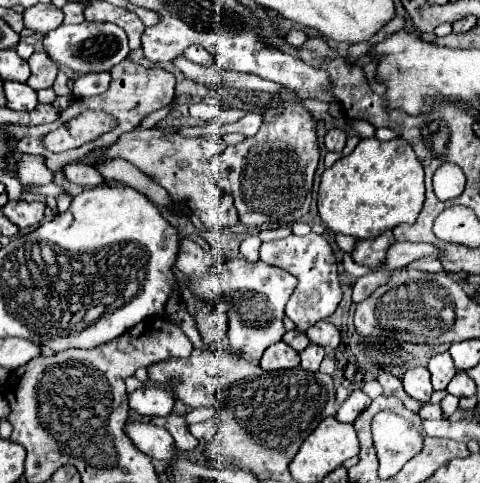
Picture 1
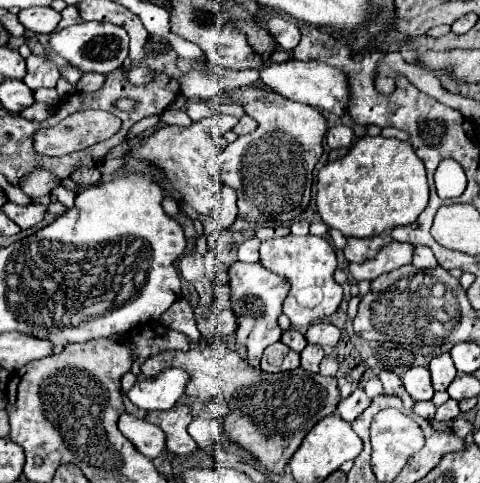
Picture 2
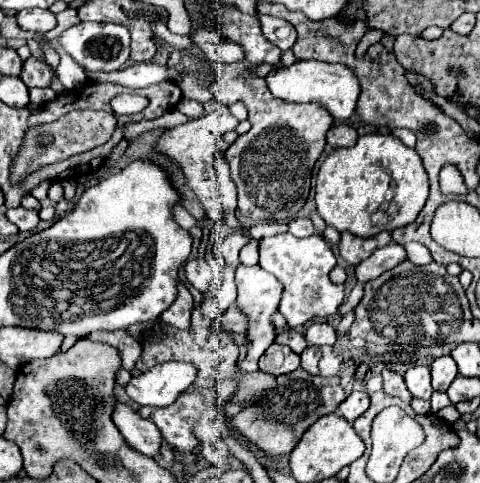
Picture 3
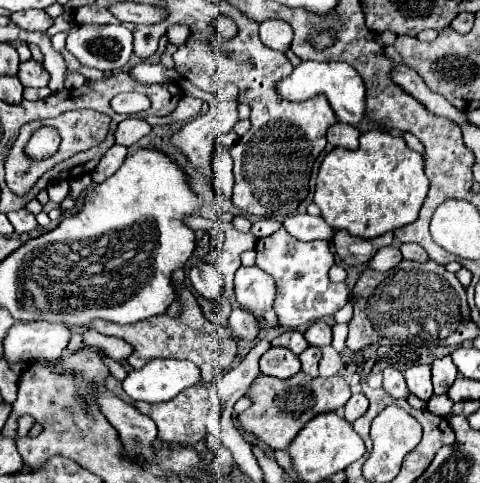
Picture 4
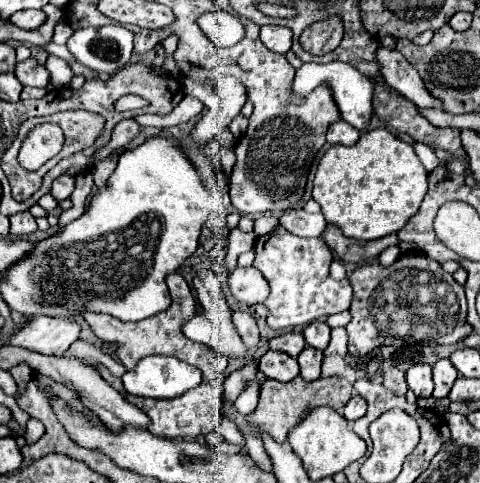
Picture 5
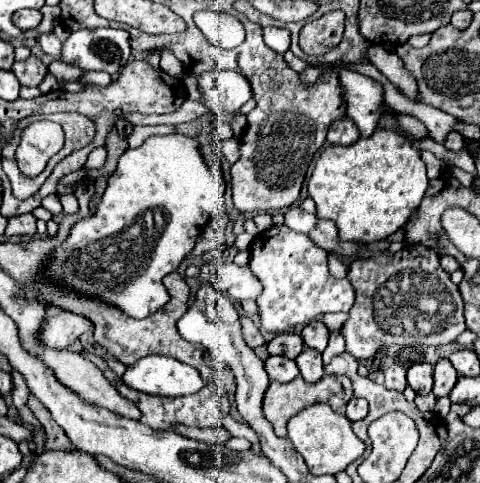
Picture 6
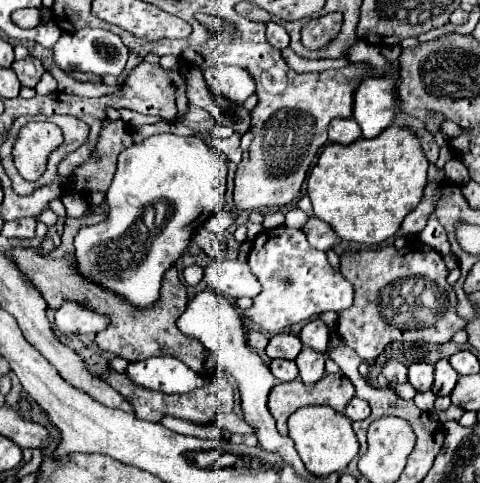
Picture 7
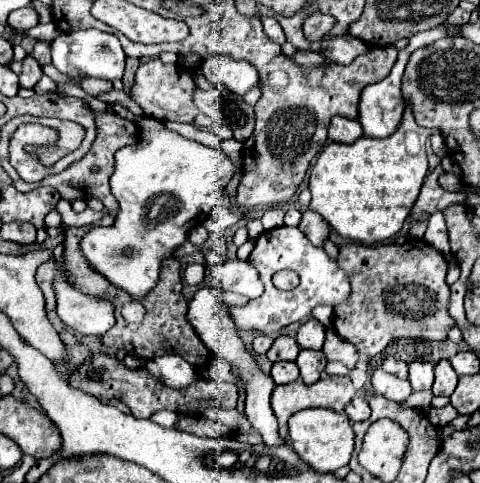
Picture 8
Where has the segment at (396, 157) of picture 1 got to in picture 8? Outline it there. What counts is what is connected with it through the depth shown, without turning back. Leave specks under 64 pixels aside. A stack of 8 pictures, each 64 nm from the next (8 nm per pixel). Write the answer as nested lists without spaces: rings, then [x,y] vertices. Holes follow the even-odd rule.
[[[409,106],[398,130],[386,138],[366,138],[358,120],[334,116],[328,126],[328,138],[332,142],[324,146],[310,172],[310,210],[320,214],[344,240],[372,246],[392,238],[410,214],[420,194],[418,186],[424,184],[428,174],[425,143],[431,134],[431,129],[416,124]]]

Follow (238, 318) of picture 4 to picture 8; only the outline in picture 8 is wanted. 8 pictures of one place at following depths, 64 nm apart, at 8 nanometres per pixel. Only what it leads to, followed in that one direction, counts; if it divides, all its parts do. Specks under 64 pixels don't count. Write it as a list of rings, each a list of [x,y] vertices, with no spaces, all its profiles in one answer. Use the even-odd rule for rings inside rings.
[[[260,334],[254,338],[252,348],[257,354],[266,354],[270,346],[273,344],[274,339],[268,335]]]

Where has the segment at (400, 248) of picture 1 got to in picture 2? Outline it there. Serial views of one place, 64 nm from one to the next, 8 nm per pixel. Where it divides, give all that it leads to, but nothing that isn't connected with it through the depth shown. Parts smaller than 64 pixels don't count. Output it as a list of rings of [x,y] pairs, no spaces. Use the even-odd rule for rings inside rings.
[[[390,242],[382,252],[368,260],[368,264],[350,264],[348,272],[355,280],[372,280],[376,276],[390,272],[394,268],[400,268],[404,264],[410,264],[414,256],[414,246],[412,244],[402,244],[402,242]]]

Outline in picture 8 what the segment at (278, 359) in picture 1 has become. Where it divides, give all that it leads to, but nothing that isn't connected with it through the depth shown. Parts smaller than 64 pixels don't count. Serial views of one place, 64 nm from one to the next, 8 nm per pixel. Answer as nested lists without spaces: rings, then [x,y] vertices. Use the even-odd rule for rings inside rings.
[[[276,362],[272,366],[272,378],[276,384],[288,384],[298,378],[298,368],[294,362]]]

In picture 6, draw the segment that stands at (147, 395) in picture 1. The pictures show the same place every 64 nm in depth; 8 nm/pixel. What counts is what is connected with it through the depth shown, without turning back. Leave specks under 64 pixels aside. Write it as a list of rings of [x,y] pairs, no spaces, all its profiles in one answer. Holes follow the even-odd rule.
[[[170,356],[140,358],[124,372],[122,382],[132,390],[152,396],[184,396],[204,386],[196,368]]]

